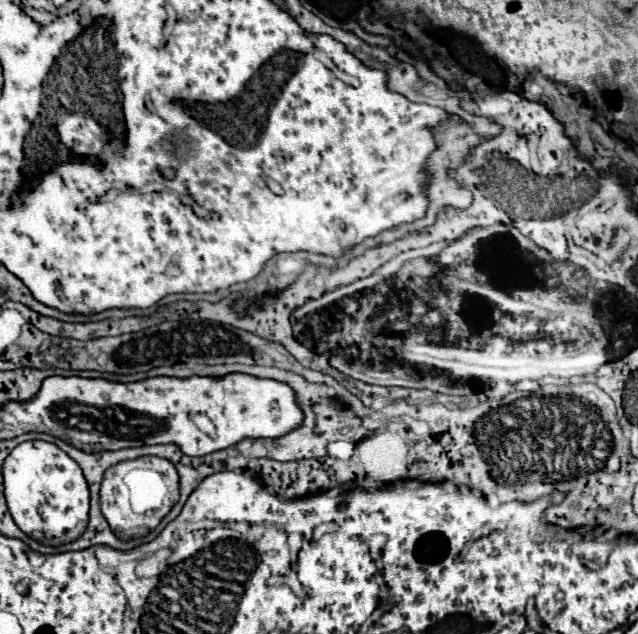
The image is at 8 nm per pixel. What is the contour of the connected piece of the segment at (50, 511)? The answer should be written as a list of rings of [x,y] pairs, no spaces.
[[[36,440],[16,446],[4,462],[4,486],[8,510],[18,528],[28,536],[36,530],[44,532],[48,538],[42,543],[56,547],[82,535],[84,528],[78,524],[88,522],[88,484],[80,466],[56,444]]]

